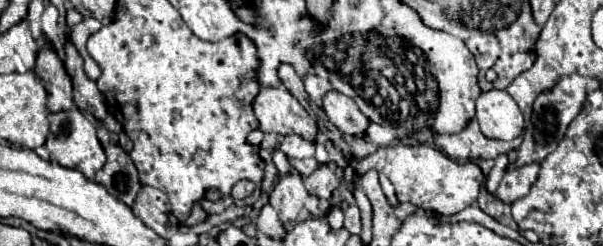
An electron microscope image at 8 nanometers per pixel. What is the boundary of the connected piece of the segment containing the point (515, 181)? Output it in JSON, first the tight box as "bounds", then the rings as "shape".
{"bounds":[495,163,539,203],"shape":[[[537,163],[519,165],[519,167],[509,167],[509,169],[503,173],[503,179],[501,179],[495,195],[497,195],[503,203],[517,201],[519,197],[523,197],[523,195],[531,189],[531,185],[533,185],[535,179],[537,179],[537,171],[539,171],[539,165],[537,165]]]}

